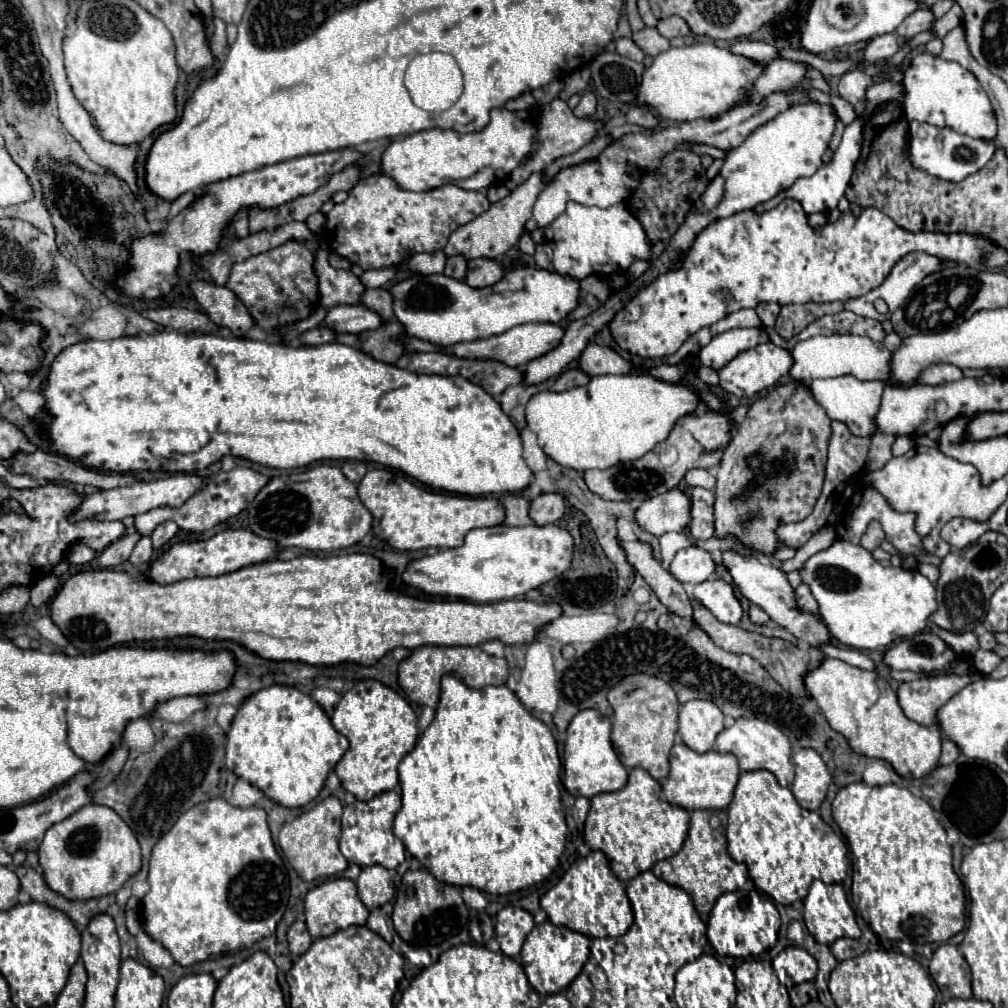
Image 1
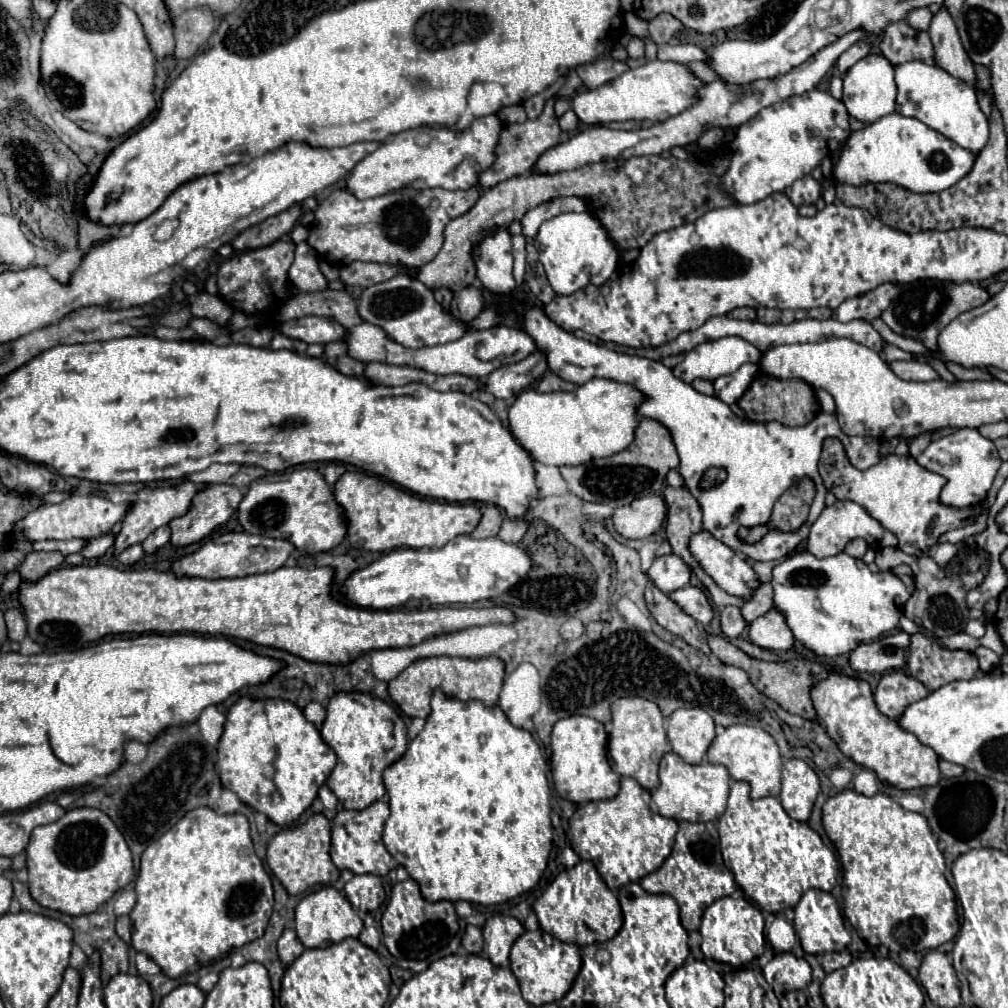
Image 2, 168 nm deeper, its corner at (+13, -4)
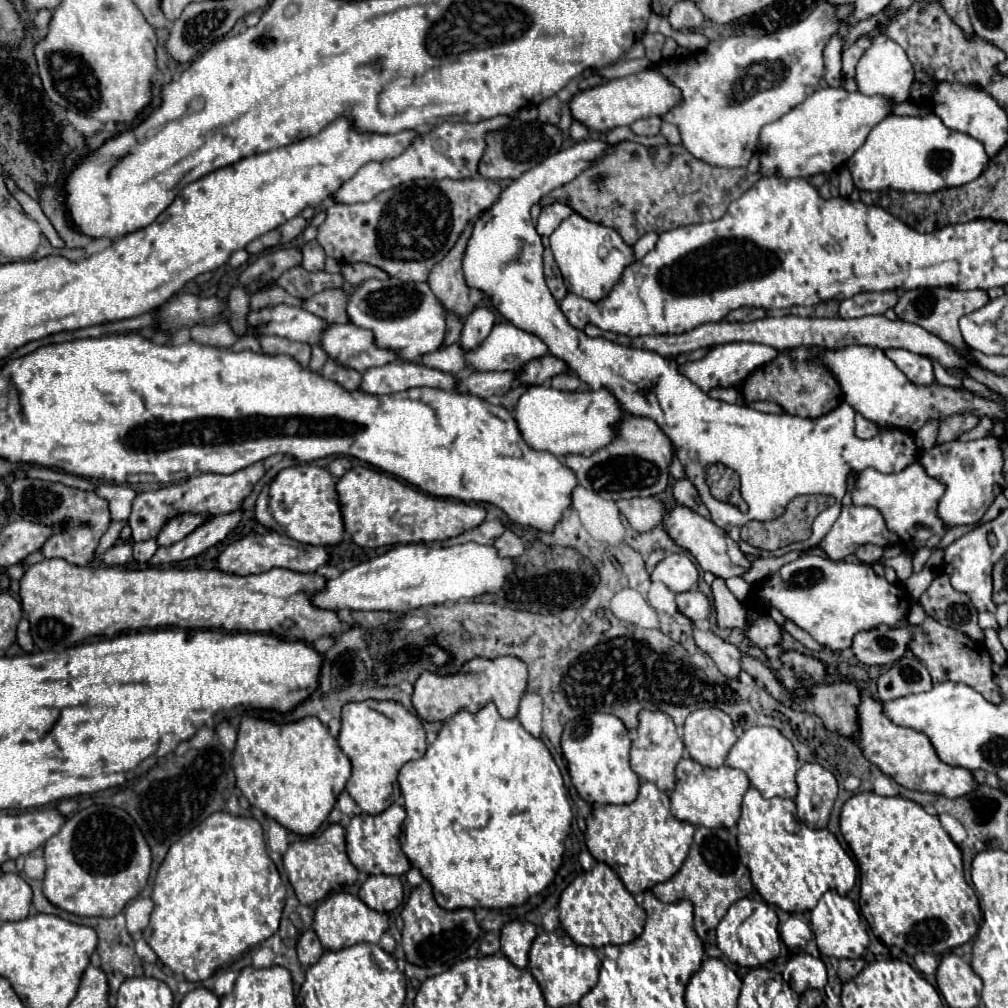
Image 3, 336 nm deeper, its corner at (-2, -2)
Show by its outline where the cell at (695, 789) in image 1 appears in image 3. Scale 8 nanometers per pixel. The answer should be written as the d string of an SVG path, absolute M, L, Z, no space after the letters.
M684 757L676 767L676 789L674 793L670 793L672 815L696 827L732 829L740 819L740 805L748 787L750 781L746 773L740 769L732 769L732 767L710 769L710 767L702 767L690 757Z

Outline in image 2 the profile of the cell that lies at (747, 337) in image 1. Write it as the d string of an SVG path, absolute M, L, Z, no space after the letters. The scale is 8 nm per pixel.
M721 337L693 347L673 373L679 379L685 379L685 383L691 383L693 379L713 381L717 375L729 375L743 363L757 363L759 359L761 351L749 341L741 337Z

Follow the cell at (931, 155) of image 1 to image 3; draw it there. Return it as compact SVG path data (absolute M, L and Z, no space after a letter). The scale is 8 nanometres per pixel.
M890 113L870 131L864 145L848 159L848 169L854 185L862 191L896 189L934 193L938 189L960 187L974 181L986 169L988 161L990 159L978 139L948 129L934 113L926 117L898 117Z

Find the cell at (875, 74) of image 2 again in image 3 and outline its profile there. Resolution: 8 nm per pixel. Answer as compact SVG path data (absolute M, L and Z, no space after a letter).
M874 35L872 45L864 51L856 65L856 83L862 95L884 95L890 97L894 103L908 101L908 89L914 81L914 69L900 45L884 35Z

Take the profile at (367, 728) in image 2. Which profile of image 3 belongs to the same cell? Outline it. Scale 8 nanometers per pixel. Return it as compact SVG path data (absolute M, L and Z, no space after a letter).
M362 701L344 705L338 745L352 763L352 777L346 783L346 791L364 813L372 811L372 815L378 815L392 803L390 797L400 767L426 753L426 733L420 719L400 703Z

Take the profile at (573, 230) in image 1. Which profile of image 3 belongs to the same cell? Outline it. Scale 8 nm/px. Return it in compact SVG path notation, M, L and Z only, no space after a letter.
M572 213L556 227L550 235L550 249L568 291L594 303L602 301L614 289L614 285L622 279L624 269L634 261L632 247L626 245L614 229L600 223L590 223L578 213Z

